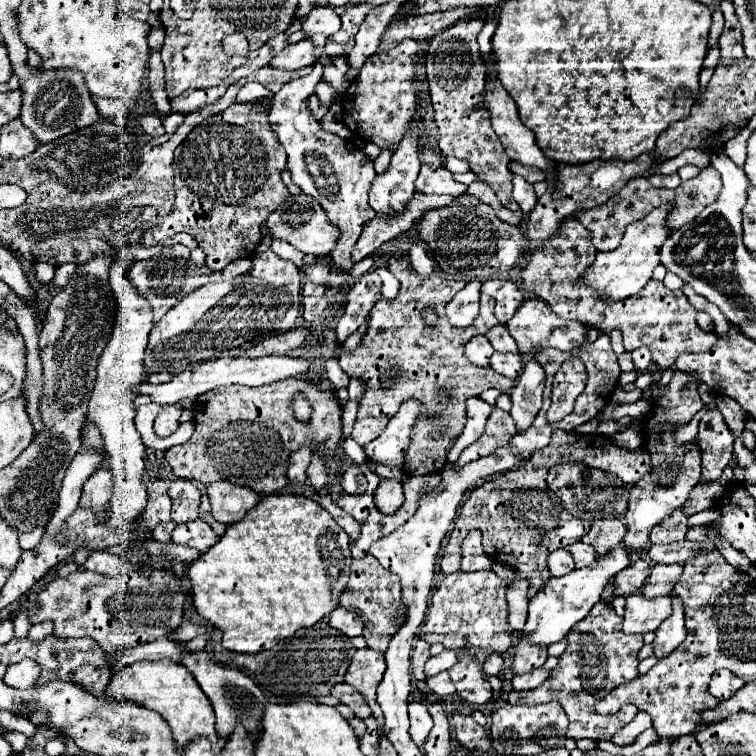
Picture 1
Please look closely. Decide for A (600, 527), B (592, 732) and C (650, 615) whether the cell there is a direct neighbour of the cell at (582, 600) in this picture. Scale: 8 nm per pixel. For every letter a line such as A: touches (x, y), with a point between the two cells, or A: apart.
A: touches (610, 548)
B: touches (582, 618)
C: apart

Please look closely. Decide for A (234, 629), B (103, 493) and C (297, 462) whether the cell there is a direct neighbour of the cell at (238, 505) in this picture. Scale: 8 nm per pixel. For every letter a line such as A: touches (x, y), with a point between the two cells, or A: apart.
A: touches (246, 512)
B: apart
C: apart

